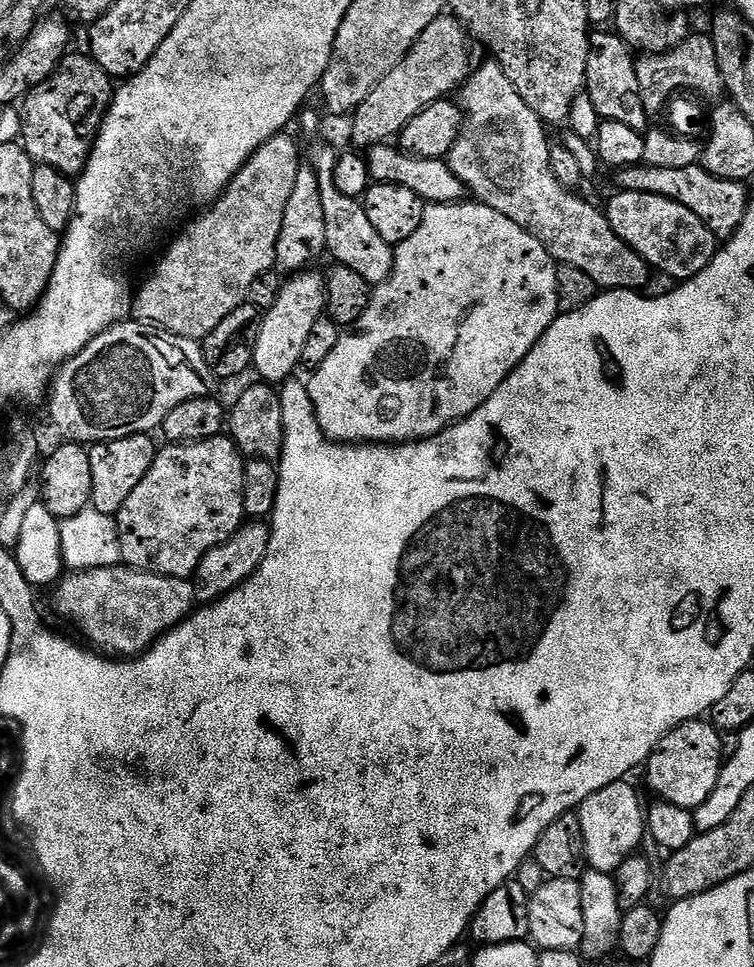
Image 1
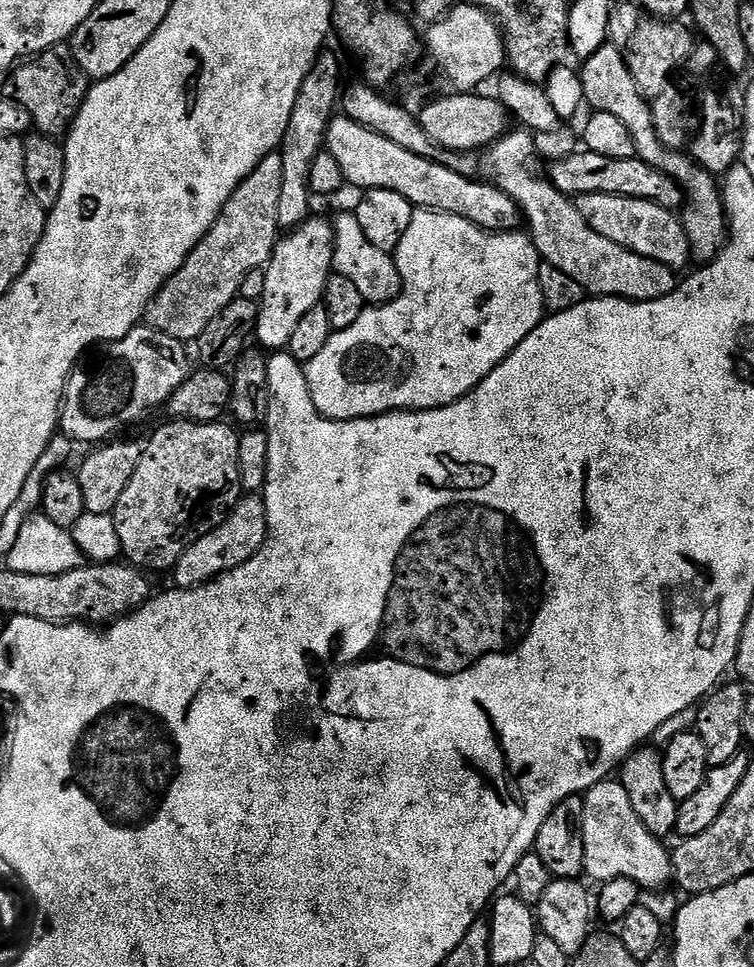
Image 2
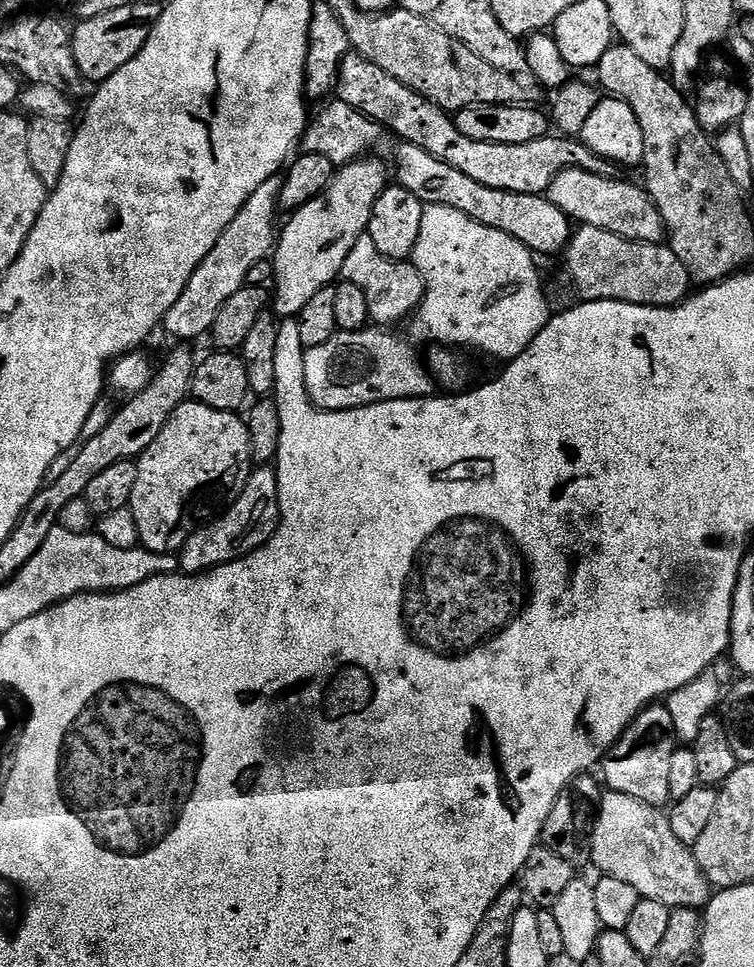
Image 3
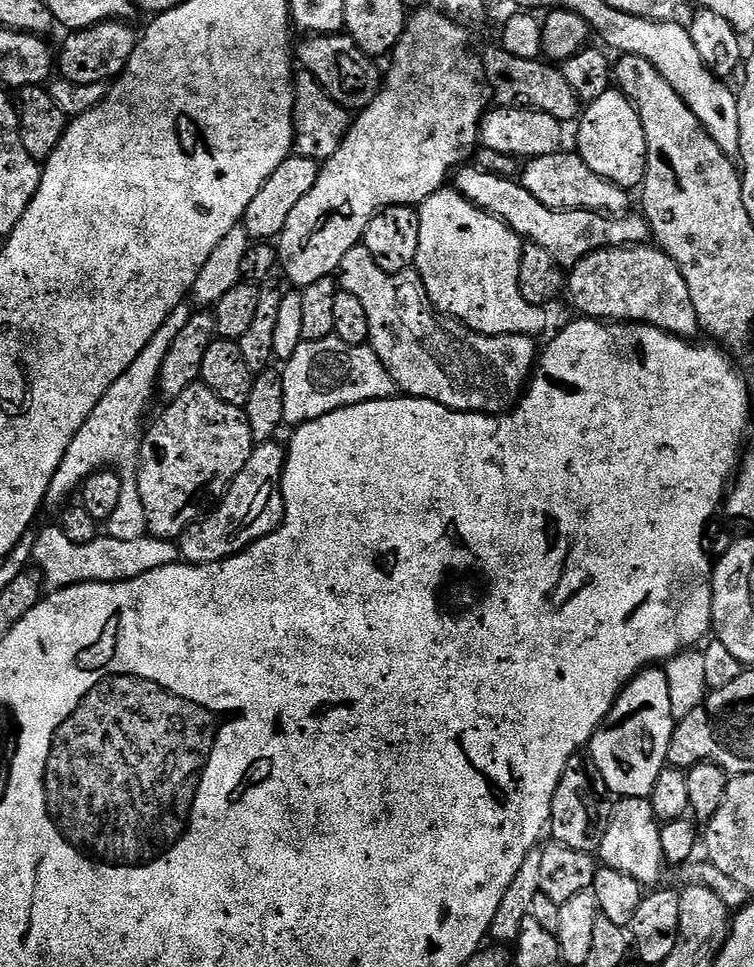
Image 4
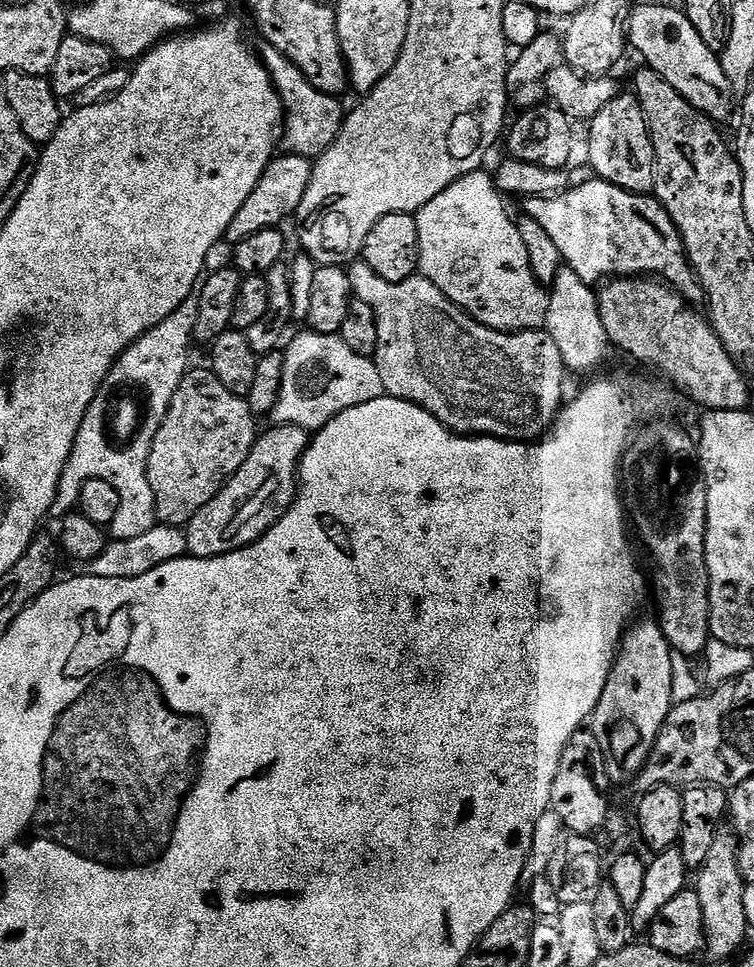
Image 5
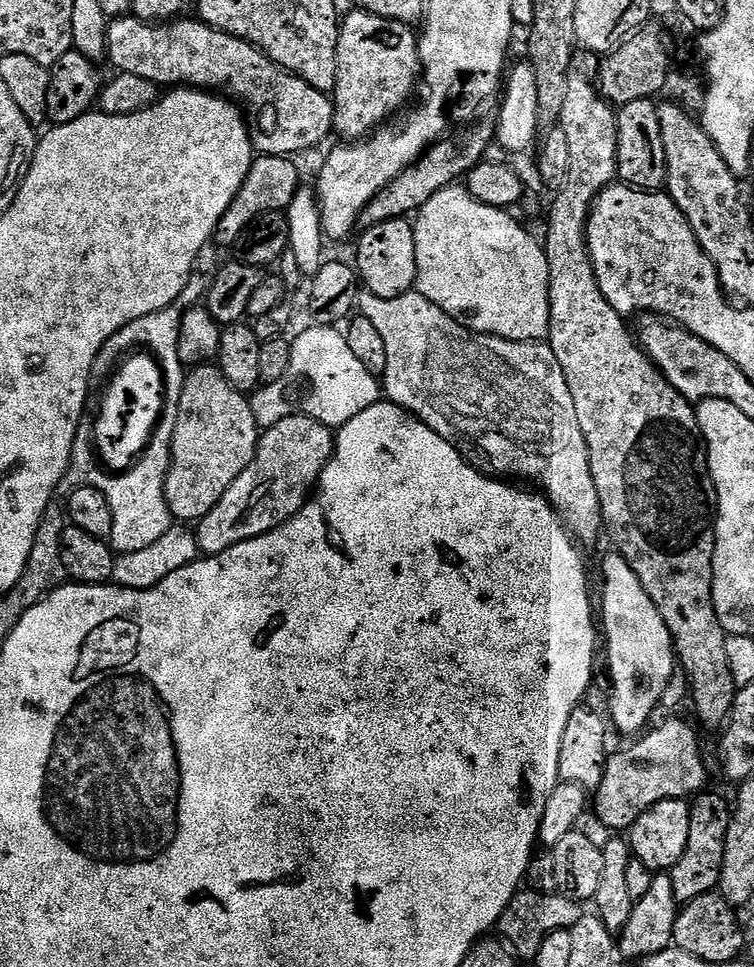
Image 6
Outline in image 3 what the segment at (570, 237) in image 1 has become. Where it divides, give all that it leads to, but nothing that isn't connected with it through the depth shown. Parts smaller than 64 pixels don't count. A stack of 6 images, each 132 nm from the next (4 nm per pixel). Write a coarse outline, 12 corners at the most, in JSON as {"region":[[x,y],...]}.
{"region":[[589,224],[568,241],[585,301],[670,308],[690,277],[663,243]]}

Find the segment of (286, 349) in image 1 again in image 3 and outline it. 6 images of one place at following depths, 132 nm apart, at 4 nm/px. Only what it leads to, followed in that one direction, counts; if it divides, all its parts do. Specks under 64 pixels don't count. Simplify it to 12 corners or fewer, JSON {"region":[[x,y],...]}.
{"region":[[383,162],[343,165],[283,221],[277,317],[299,316],[343,273],[390,184]]}

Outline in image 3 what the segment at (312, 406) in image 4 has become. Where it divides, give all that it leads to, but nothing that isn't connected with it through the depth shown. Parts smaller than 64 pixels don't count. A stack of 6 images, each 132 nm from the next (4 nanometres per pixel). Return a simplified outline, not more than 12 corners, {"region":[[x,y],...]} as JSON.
{"region":[[337,331],[307,349],[326,412],[418,400],[434,381],[400,336]]}

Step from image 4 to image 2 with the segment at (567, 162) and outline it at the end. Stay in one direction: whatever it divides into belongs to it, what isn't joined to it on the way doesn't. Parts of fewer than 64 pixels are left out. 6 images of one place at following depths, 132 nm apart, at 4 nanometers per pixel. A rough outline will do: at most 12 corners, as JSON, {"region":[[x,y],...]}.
{"region":[[586,194],[598,234],[673,270],[693,263],[684,221],[652,200]]}

